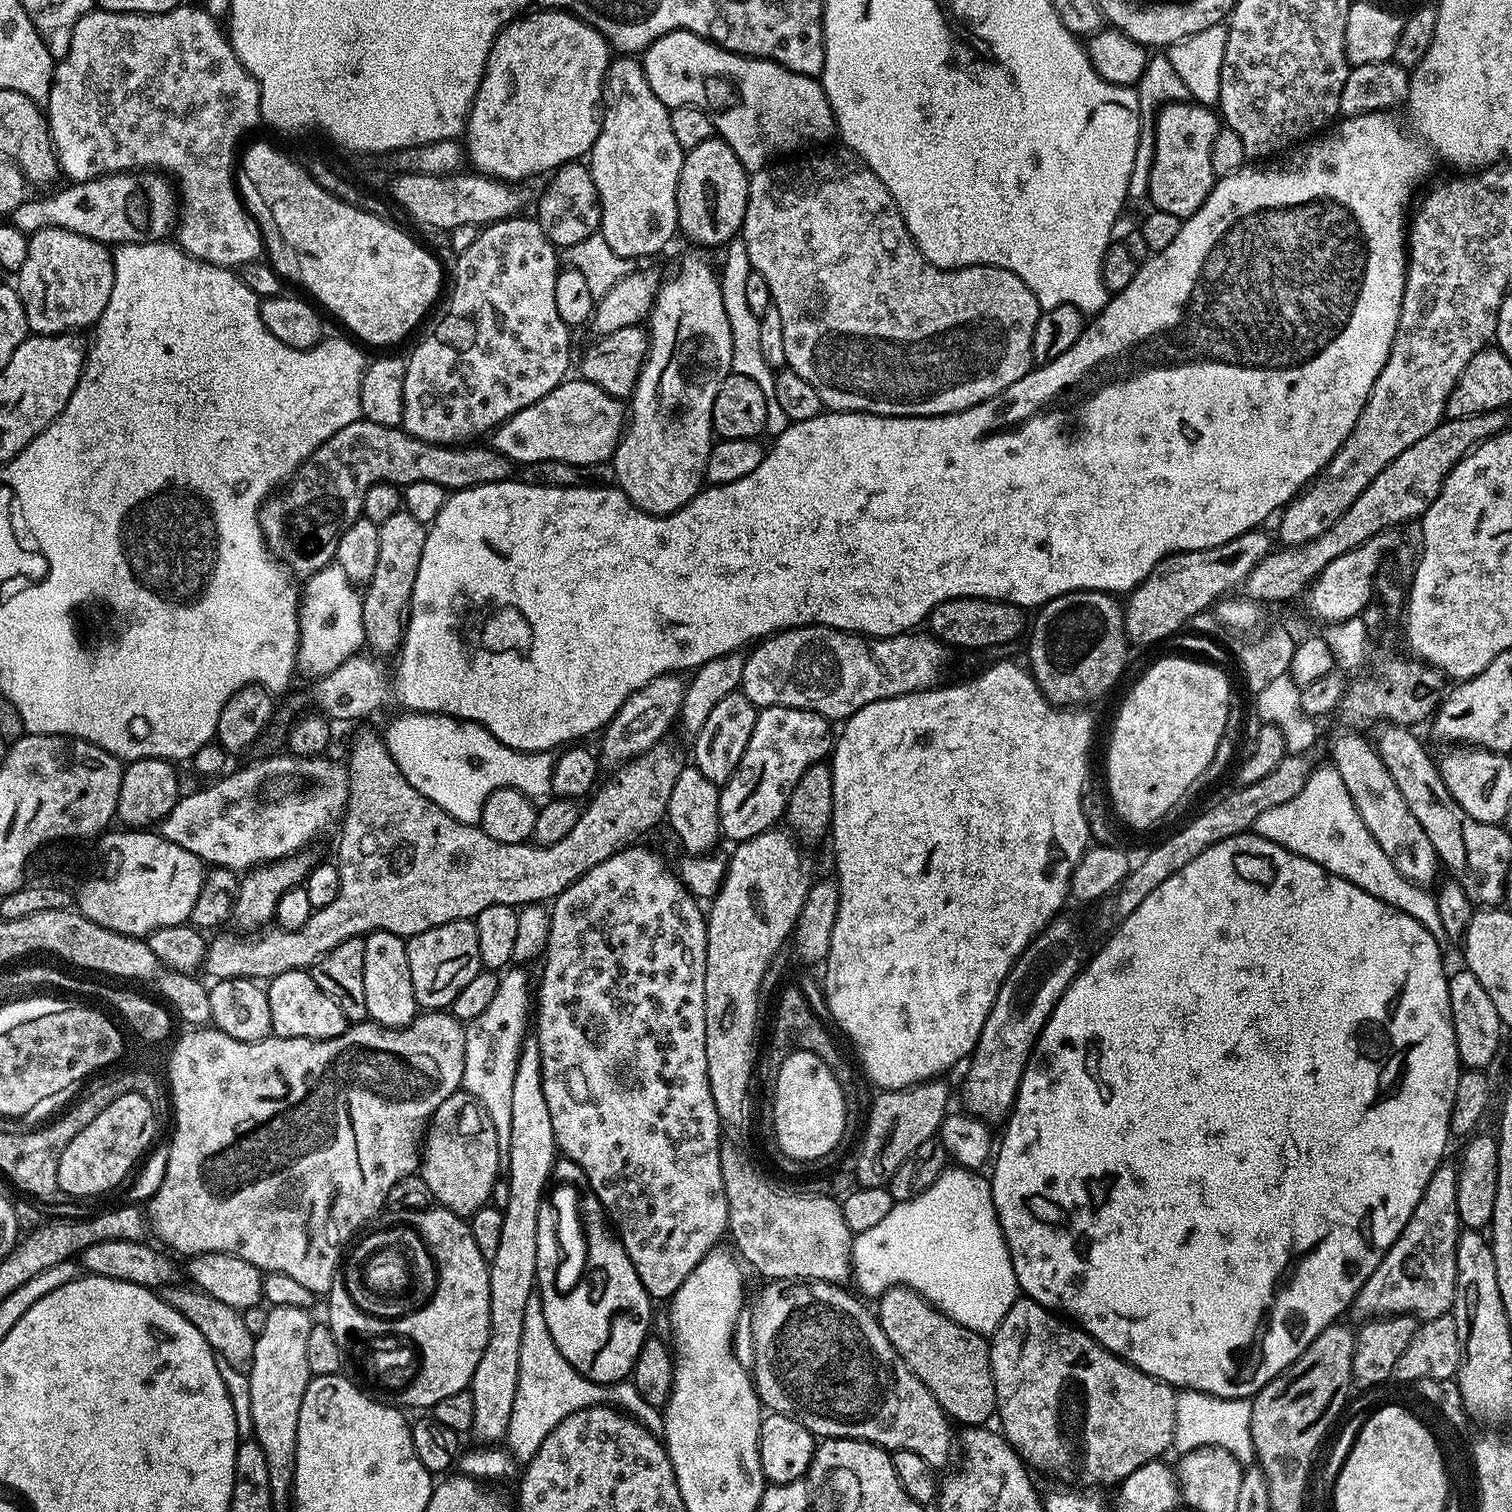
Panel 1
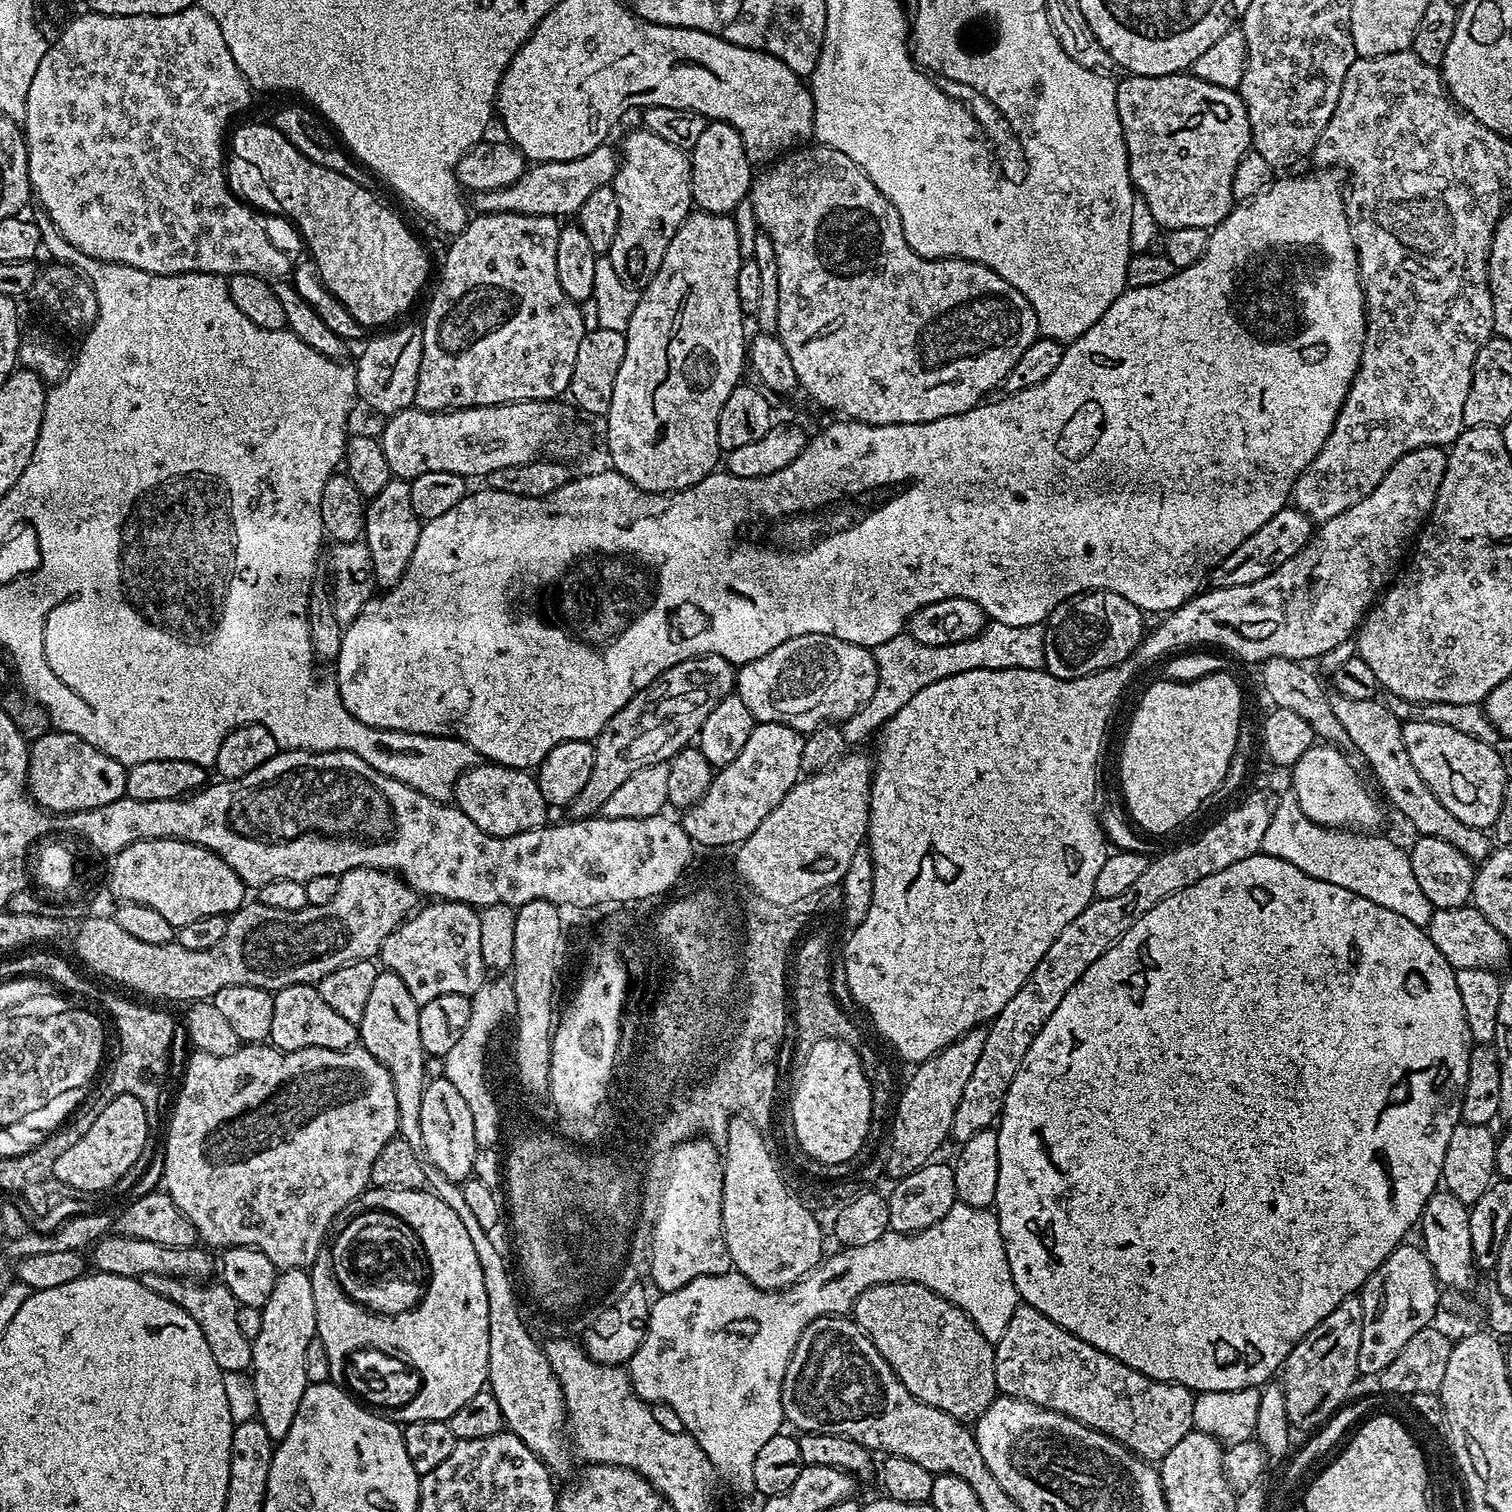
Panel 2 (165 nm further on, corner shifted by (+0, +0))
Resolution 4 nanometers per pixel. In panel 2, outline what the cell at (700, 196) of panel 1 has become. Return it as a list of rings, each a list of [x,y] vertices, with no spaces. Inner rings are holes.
[[[721,120],[708,123],[690,150],[692,161],[692,203],[699,211],[732,214],[750,192],[754,166],[746,158],[740,132]]]

